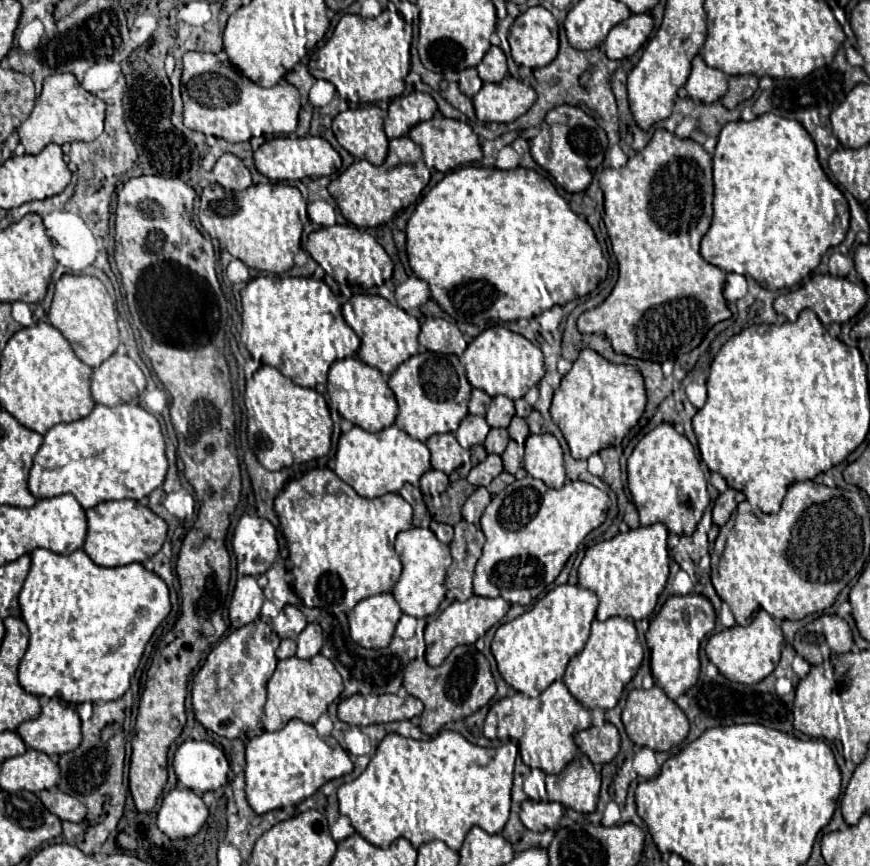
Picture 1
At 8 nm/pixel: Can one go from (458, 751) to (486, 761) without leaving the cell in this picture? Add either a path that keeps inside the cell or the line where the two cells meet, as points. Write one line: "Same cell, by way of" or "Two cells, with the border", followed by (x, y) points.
Same cell, by way of (481, 756)

